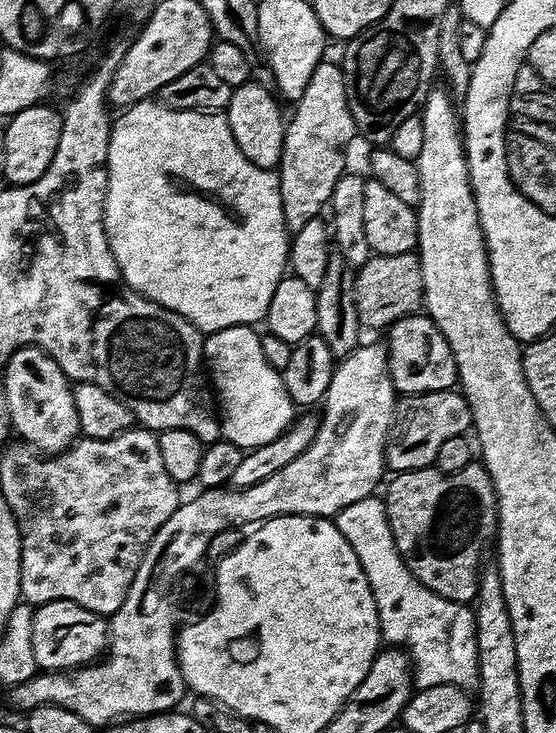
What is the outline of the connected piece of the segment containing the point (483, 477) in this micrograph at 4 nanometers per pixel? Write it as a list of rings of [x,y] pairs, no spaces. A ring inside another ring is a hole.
[[[473,462],[466,465],[462,470],[457,472],[443,472],[438,470],[435,466],[431,468],[419,468],[418,470],[410,470],[409,472],[397,472],[391,477],[393,480],[387,481],[388,493],[383,493],[382,499],[386,506],[386,518],[390,522],[390,530],[396,539],[396,545],[403,556],[406,566],[415,574],[422,583],[430,590],[434,590],[434,594],[438,594],[447,600],[453,600],[459,604],[471,605],[476,599],[476,591],[480,585],[480,570],[482,567],[482,559],[480,555],[484,552],[484,547],[490,544],[490,538],[496,535],[496,526],[498,517],[496,514],[496,488],[492,485],[492,479],[487,470],[485,470],[483,463]]]

